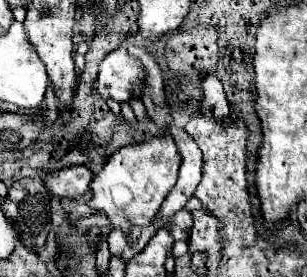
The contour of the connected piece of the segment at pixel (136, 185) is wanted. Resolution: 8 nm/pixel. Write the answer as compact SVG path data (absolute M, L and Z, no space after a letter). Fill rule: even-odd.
M157 134L149 140L141 140L135 144L127 144L119 148L101 168L101 172L91 182L93 198L89 202L91 208L101 210L109 216L113 222L111 228L91 228L89 238L93 244L97 244L99 234L109 234L113 228L129 230L131 224L147 226L155 214L159 212L165 196L177 182L177 172L181 168L181 154L177 152L177 146L173 142L173 136L169 134Z

